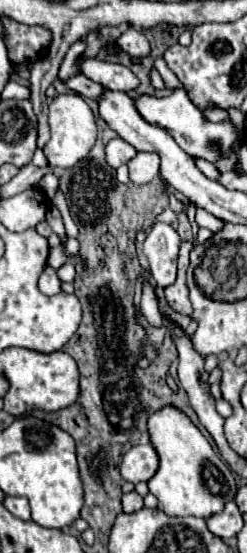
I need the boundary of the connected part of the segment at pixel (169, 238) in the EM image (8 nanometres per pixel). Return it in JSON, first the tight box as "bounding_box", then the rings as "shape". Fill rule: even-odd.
{"bounding_box":[143,223,179,287],"shape":[[[155,223],[143,243],[143,253],[149,259],[151,277],[159,287],[169,287],[177,279],[177,253],[179,235],[171,225]]]}

